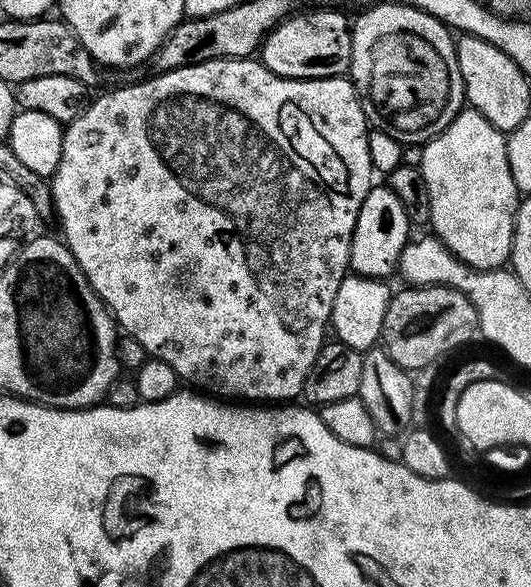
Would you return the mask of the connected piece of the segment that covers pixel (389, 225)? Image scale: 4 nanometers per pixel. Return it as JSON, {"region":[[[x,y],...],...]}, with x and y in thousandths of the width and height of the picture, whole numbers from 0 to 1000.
{"region":[[[706,313],[693,325],[693,332],[685,339],[685,346],[678,346],[678,366],[670,366],[670,387],[667,388],[663,414],[659,416],[659,458],[665,460],[665,463],[676,472],[710,472],[714,475],[733,474],[733,465],[736,463],[740,467],[744,460],[748,460],[750,443],[757,440],[757,429],[761,428],[761,421],[774,409],[776,399],[772,399],[772,395],[776,395],[776,385],[772,382],[772,375],[768,373],[768,366],[761,359],[759,349],[753,348],[753,339],[746,339],[746,332],[736,325],[733,313]]]}

